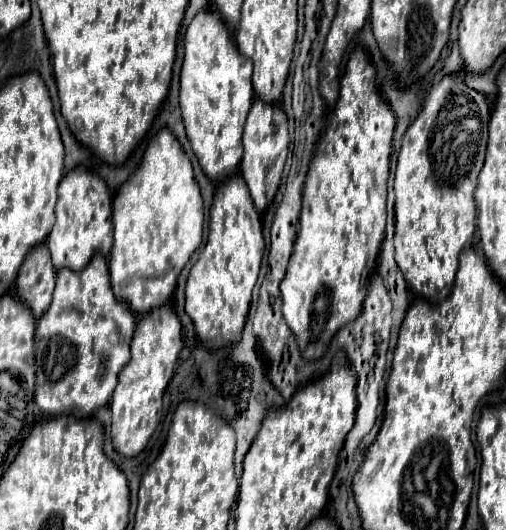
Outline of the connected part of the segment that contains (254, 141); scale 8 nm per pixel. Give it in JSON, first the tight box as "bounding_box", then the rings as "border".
{"bounding_box":[241,97,289,211],"border":[[[257,97],[247,115],[243,133],[243,159],[241,159],[241,175],[247,181],[257,211],[263,211],[273,201],[287,153],[289,153],[287,115],[283,113],[281,105],[267,105]]]}

